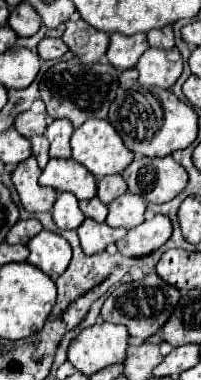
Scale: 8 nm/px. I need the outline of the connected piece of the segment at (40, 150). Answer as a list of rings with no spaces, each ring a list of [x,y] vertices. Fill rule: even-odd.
[[[33,136],[31,144],[33,144],[33,156],[37,158],[39,168],[43,170],[49,162],[49,142],[47,142],[45,136]]]

